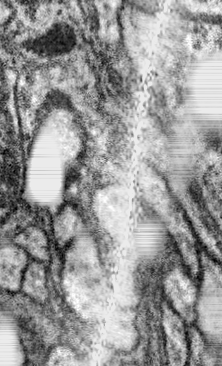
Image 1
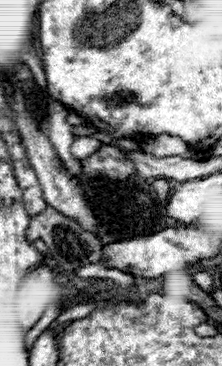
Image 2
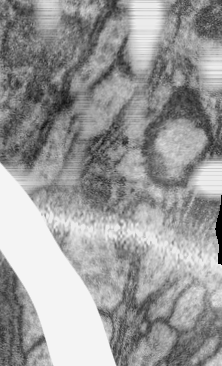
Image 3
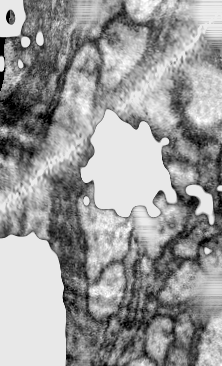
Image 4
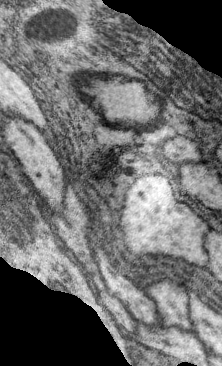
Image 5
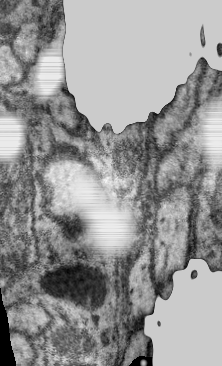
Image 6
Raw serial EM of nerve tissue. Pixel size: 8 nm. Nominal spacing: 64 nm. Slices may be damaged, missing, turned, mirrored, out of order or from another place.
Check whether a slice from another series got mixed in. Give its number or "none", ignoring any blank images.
2

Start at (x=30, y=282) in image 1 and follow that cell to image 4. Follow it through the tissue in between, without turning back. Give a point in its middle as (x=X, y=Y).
(x=189, y=282)

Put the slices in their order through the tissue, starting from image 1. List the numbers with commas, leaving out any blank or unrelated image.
1, 6, 5, 4, 3

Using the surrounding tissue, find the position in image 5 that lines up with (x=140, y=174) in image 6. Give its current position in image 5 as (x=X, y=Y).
(x=79, y=163)

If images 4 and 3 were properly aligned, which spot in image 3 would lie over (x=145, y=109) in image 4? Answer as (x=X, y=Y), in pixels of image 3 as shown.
(x=117, y=169)

